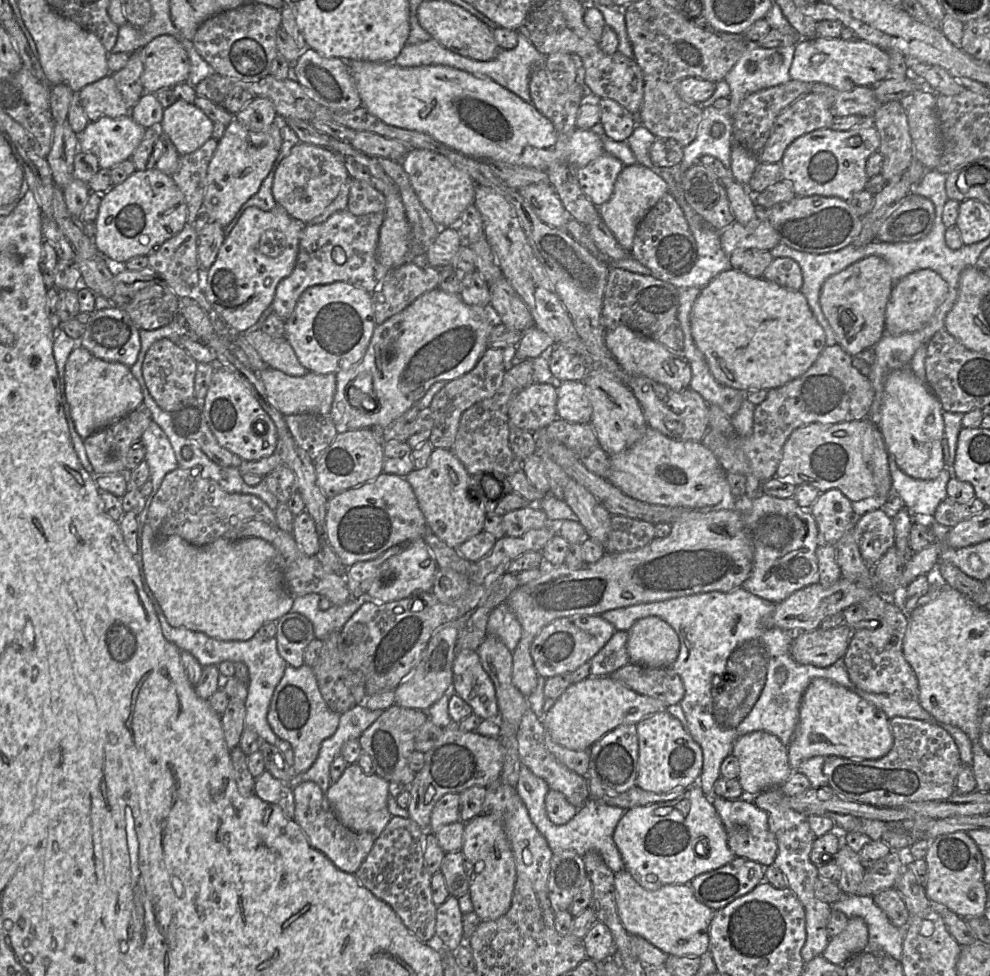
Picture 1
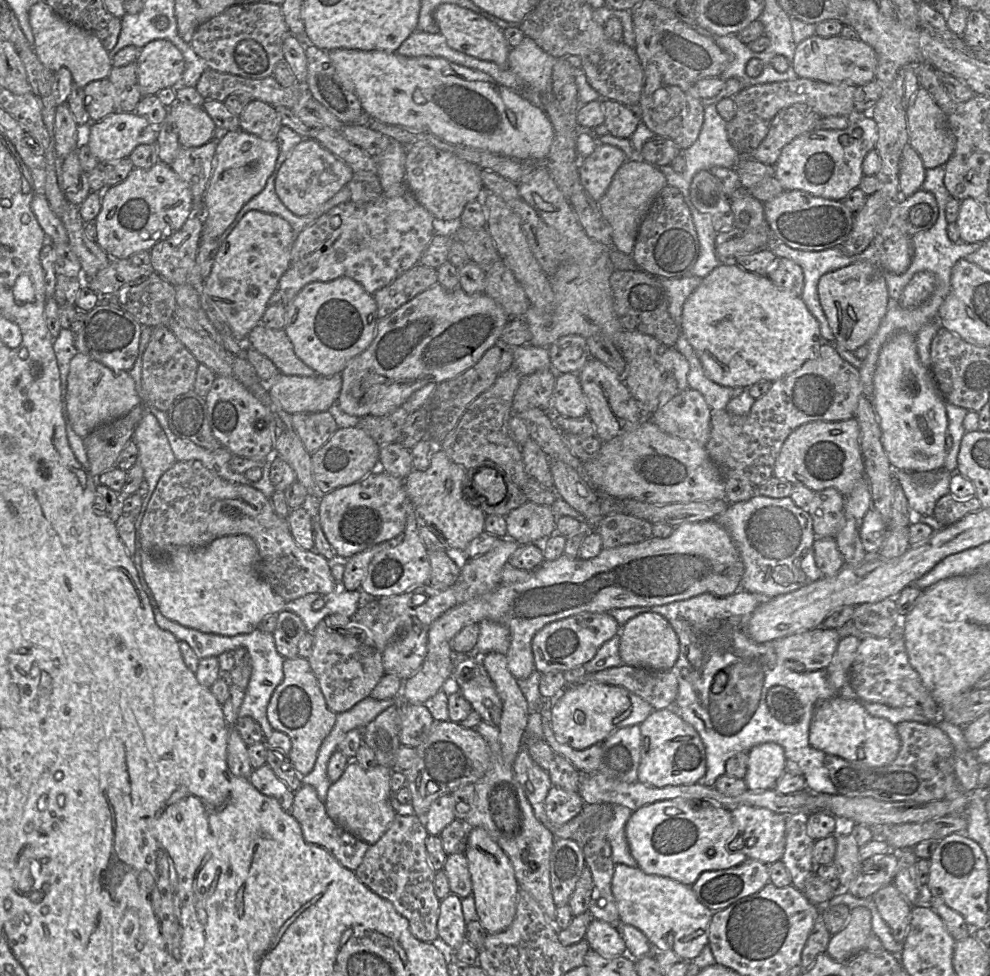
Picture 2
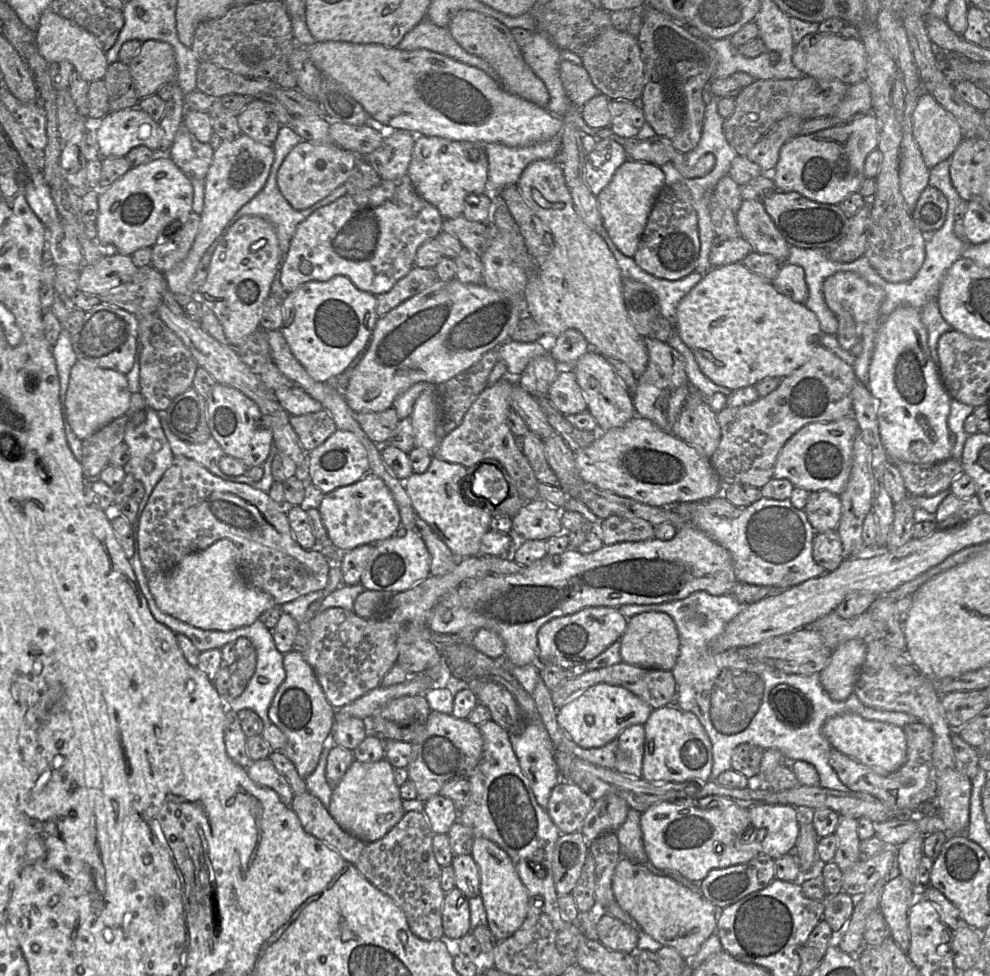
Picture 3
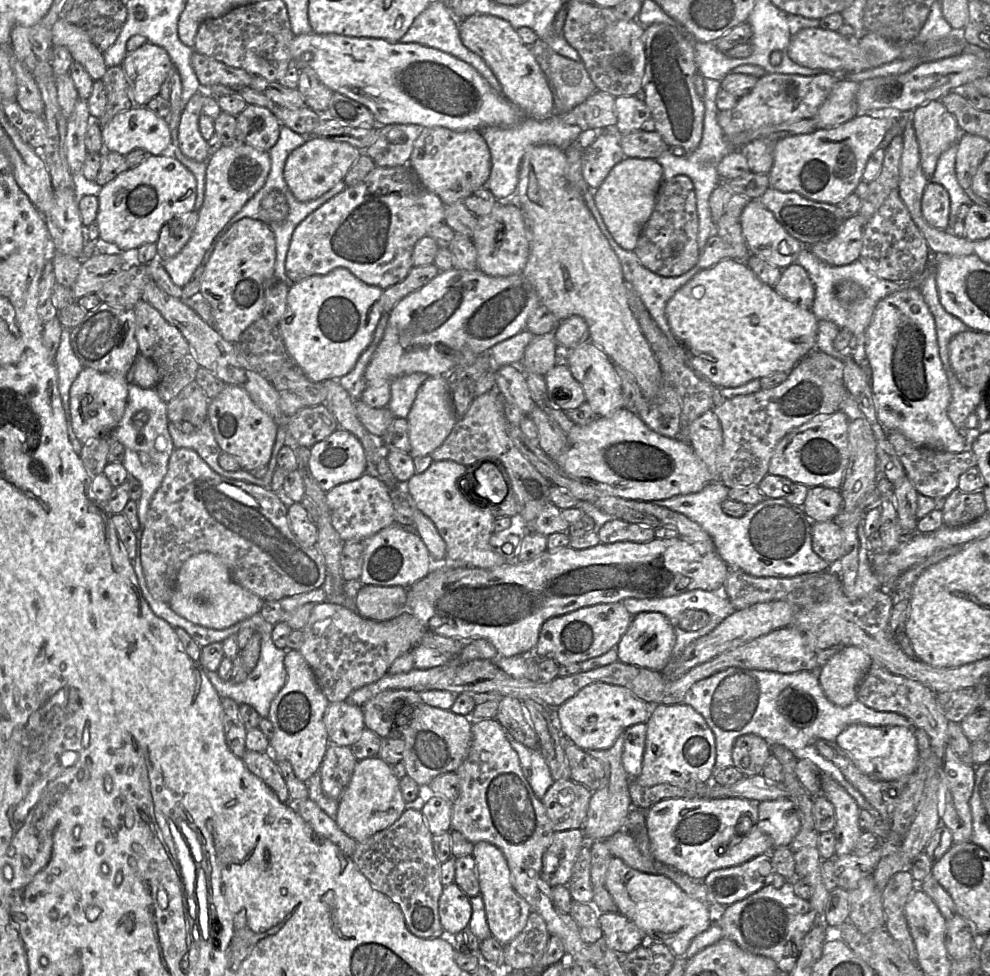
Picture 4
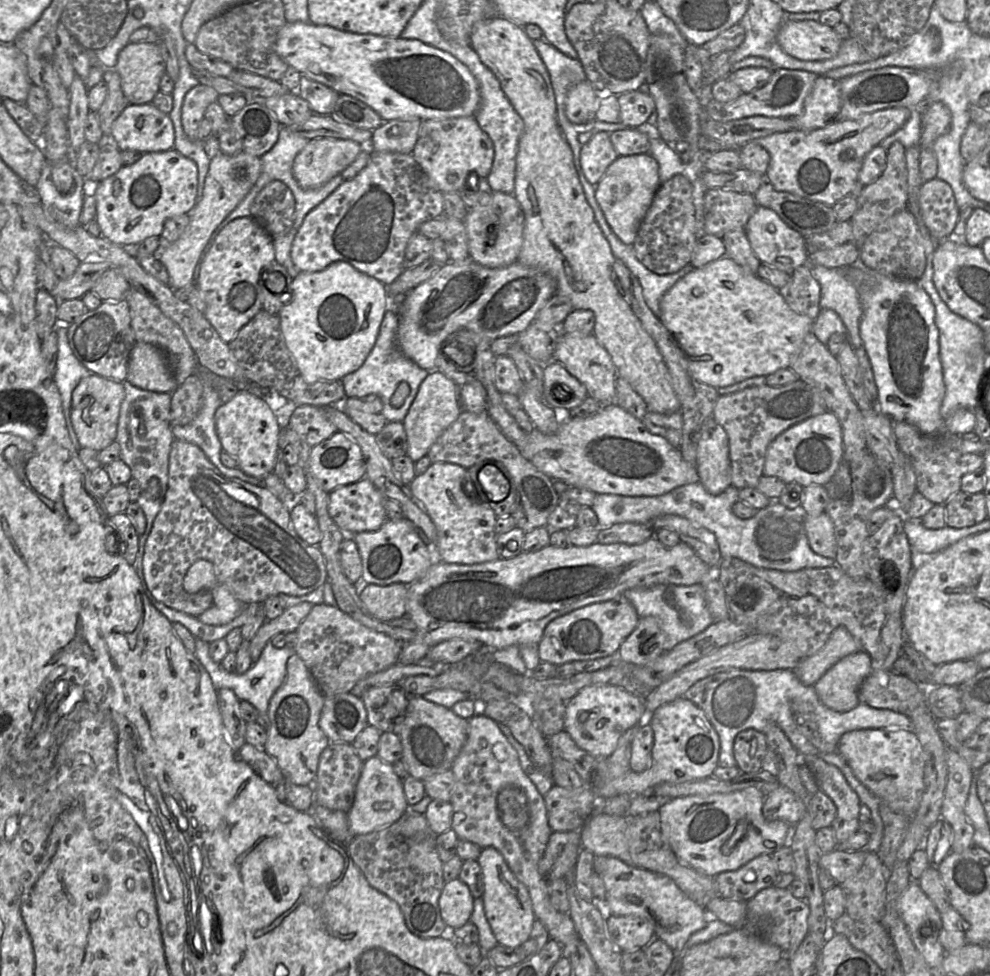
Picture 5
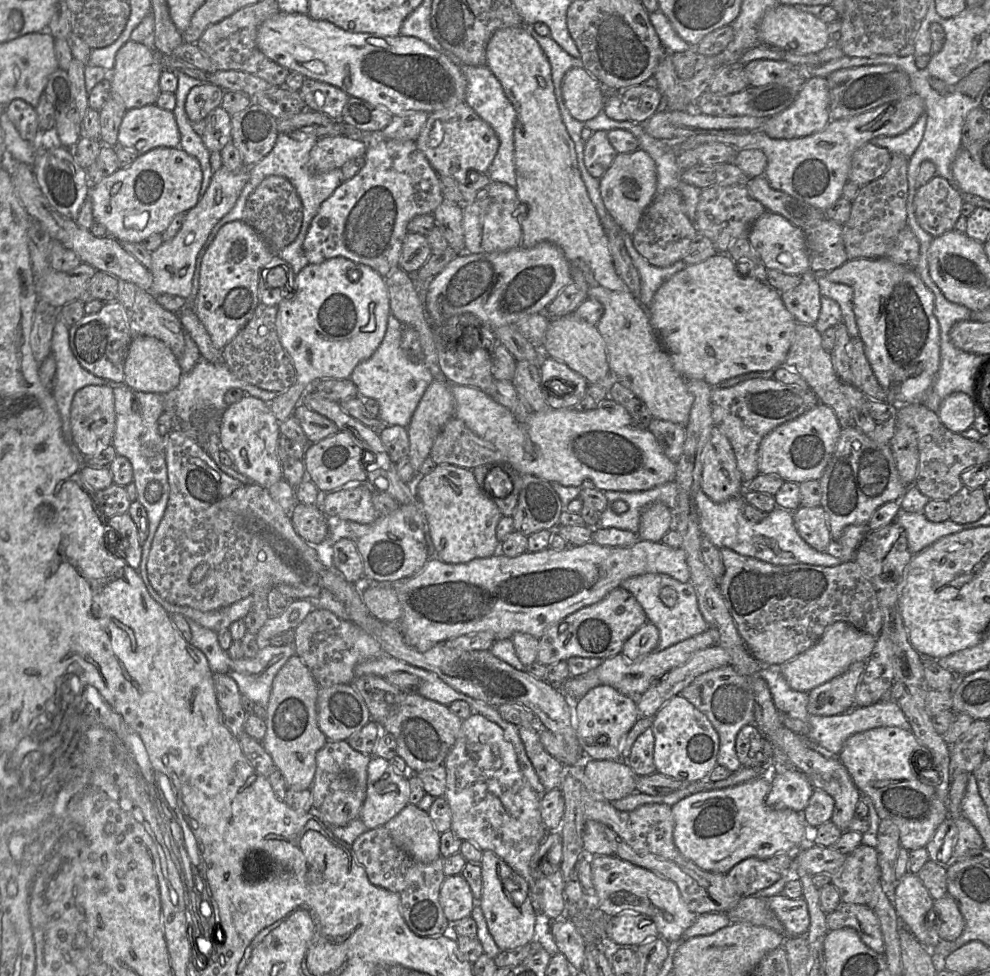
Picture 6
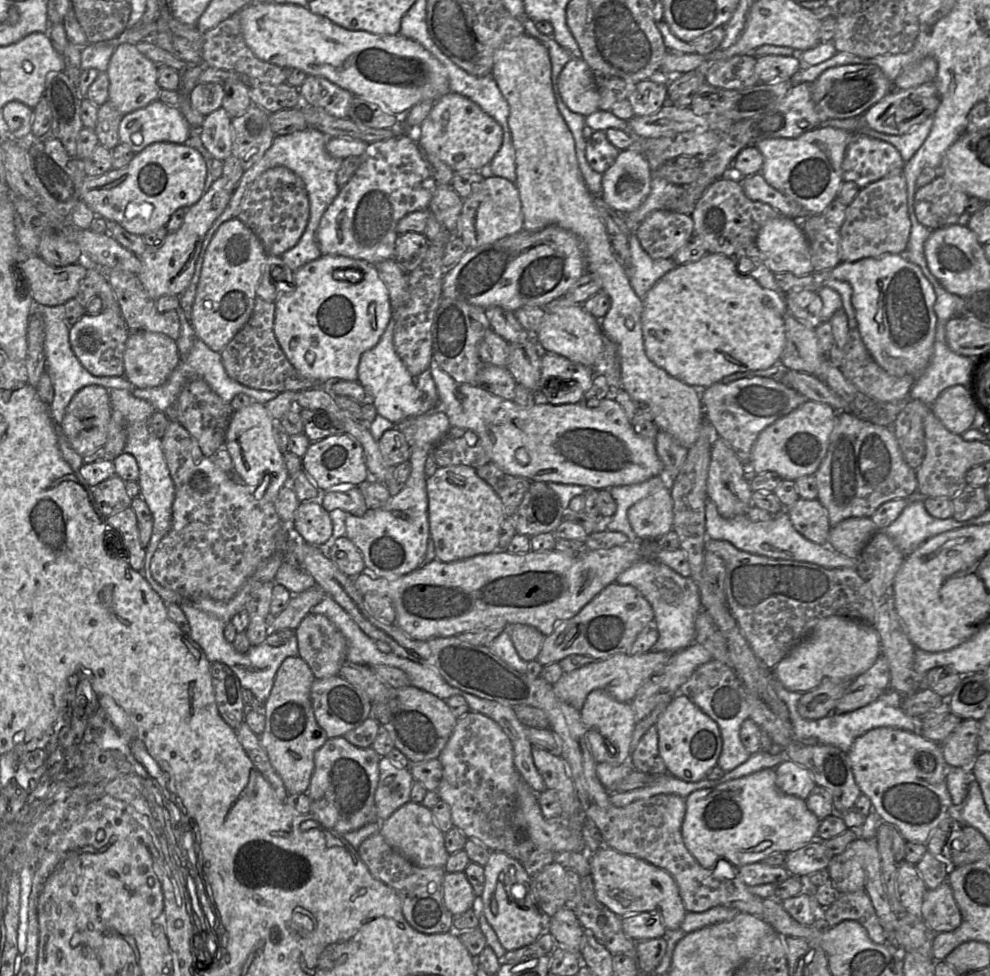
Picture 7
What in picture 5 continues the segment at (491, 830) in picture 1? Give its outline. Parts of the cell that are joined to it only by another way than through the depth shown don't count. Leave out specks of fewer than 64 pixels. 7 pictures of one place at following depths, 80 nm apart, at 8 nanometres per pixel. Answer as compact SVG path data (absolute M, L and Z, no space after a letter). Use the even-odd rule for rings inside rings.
M493 847L481 849L477 859L483 875L484 912L499 945L519 948L530 936L536 916L529 892L512 873L501 853Z

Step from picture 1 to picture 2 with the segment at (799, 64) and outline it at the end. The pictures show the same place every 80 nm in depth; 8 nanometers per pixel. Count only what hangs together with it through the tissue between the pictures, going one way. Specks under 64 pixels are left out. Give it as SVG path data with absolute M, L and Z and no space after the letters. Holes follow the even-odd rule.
M840 35L808 37L796 45L793 58L793 69L798 78L854 86L862 86L875 80L877 64L877 56L871 46L860 39L850 40Z

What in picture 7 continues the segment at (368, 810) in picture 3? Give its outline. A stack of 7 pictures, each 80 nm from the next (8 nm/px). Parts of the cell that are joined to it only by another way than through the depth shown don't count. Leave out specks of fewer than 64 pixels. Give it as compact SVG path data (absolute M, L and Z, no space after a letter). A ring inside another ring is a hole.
M387 757L379 761L379 782L375 791L375 806L379 822L387 820L410 800L414 782L408 768L393 764Z

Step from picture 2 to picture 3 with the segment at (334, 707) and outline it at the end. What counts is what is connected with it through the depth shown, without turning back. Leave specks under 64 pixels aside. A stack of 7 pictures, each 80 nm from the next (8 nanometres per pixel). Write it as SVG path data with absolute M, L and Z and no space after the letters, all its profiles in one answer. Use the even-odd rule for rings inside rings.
M333 607L318 613L307 624L308 648L303 657L313 669L317 680L334 709L340 709L381 685L398 658L399 624L380 619L363 619L353 611Z

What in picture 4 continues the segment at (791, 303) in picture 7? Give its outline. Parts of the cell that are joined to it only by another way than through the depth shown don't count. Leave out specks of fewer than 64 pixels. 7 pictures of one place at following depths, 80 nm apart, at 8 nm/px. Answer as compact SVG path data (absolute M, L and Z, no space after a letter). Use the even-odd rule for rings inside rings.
M797 263L782 269L774 290L800 308L809 310L812 308L815 288L805 269Z

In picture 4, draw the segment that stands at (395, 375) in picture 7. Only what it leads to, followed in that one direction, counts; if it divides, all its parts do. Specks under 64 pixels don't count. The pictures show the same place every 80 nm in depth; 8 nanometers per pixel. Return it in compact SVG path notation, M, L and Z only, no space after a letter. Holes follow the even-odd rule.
M383 313L377 324L371 344L360 355L354 368L348 374L338 379L339 384L349 393L353 400L359 399L366 387L365 370L383 338L388 319L389 313ZM421 372L404 375L394 379L390 384L391 398L387 408L395 418L407 418L418 389L429 375Z

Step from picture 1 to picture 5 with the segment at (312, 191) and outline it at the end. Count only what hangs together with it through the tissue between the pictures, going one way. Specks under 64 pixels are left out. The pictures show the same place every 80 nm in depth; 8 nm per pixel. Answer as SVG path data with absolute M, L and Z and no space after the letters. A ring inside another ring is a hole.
M309 140L293 162L293 176L302 189L318 188L341 174L364 148L352 140Z

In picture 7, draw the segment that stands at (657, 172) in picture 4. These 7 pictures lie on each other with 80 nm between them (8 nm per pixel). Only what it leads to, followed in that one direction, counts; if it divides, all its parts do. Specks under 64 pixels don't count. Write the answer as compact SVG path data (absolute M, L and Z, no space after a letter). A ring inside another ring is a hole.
M638 149L619 152L613 164L602 174L602 199L623 215L636 210L651 190L652 169Z

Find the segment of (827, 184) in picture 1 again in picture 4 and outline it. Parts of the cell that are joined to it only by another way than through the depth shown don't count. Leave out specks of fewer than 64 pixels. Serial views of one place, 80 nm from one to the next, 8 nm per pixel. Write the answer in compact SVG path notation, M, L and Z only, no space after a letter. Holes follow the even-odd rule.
M869 114L828 129L788 136L773 145L773 165L769 171L769 187L781 192L797 192L803 197L838 205L854 193L871 154L881 146L897 117L873 117Z

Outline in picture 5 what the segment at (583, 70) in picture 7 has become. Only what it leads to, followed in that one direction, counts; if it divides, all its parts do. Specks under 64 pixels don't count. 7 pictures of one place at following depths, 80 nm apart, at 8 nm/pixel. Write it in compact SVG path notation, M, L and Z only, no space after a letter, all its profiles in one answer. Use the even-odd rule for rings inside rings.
M588 80L572 86L566 96L565 114L568 120L573 124L586 124L595 120L600 94Z

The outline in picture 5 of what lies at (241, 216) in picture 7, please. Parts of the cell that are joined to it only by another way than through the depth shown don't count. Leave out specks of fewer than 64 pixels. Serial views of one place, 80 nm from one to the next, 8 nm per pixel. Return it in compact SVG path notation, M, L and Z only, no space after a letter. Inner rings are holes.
M281 181L268 183L255 197L251 216L270 236L286 235L292 228L295 199L291 190Z

